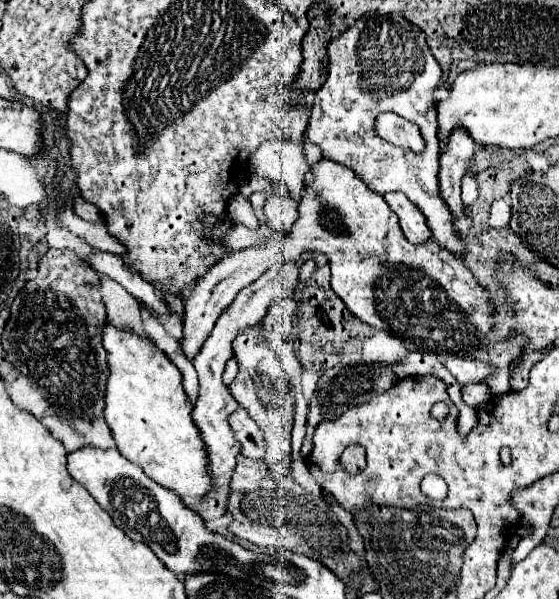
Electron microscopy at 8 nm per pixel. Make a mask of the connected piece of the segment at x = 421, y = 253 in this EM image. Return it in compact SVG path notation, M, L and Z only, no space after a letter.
M321 159L313 169L313 181L305 185L305 191L301 193L299 215L301 219L293 225L289 237L275 241L275 265L281 261L295 261L303 251L325 253L333 267L331 289L343 299L347 309L363 323L375 329L385 329L393 337L405 341L409 351L435 355L449 355L453 351L455 357L467 357L495 327L493 299L483 285L475 281L465 263L433 239L423 245L411 245L403 237L397 217L389 209L387 201L379 193L371 191L351 169L329 159Z

